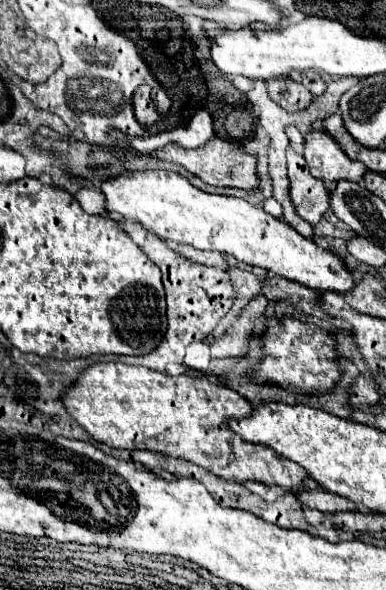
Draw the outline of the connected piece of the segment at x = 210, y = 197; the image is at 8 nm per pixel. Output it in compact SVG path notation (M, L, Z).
M163 168L125 170L123 174L105 178L101 192L107 212L133 218L163 240L189 244L199 250L225 252L243 264L259 266L313 290L347 292L353 288L345 262L337 254L303 238L289 224L267 214L263 208L241 198L203 192L177 172Z

